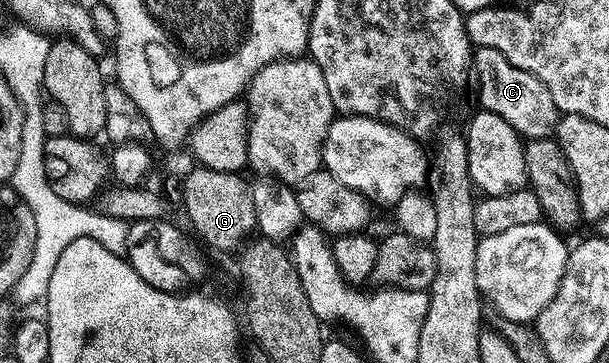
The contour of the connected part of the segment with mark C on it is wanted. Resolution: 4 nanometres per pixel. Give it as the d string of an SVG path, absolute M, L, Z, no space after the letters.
M478 48L476 52L476 84L481 107L492 114L500 114L508 126L516 129L519 136L530 140L544 140L555 135L560 113L548 86L536 82L528 70L520 70L500 54L500 50Z

